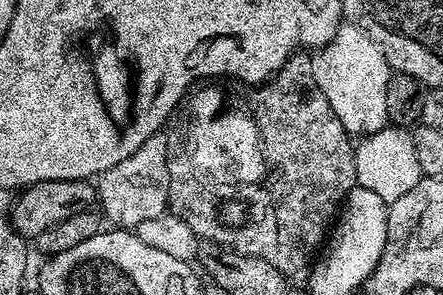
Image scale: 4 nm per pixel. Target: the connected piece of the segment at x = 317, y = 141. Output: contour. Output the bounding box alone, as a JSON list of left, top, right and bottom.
[168,53,358,277]

